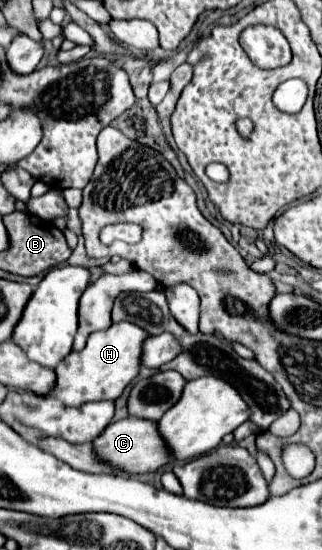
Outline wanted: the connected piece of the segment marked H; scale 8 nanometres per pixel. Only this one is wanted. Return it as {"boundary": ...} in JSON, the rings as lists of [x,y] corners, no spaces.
{"boundary":[[[127,321],[113,323],[105,331],[95,331],[89,335],[85,349],[71,351],[57,367],[55,377],[57,383],[53,391],[49,391],[45,397],[57,399],[65,407],[81,407],[89,401],[115,401],[123,389],[131,383],[131,379],[139,373],[139,355],[141,355],[141,343],[147,337],[147,333]]]}

